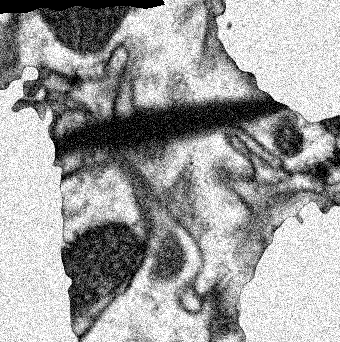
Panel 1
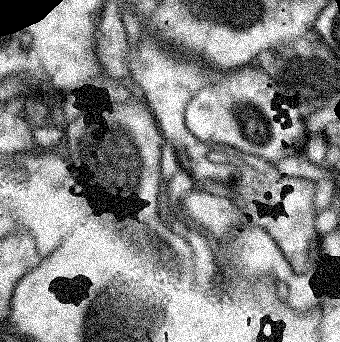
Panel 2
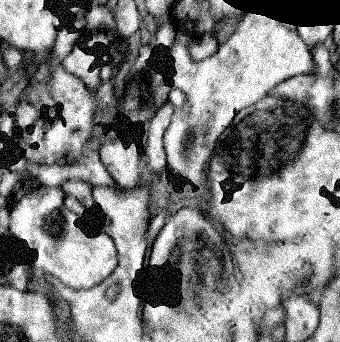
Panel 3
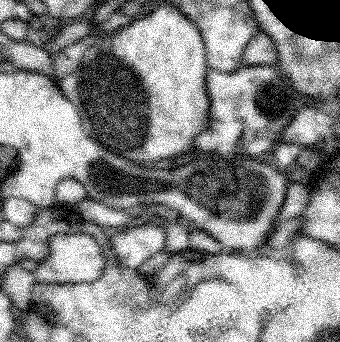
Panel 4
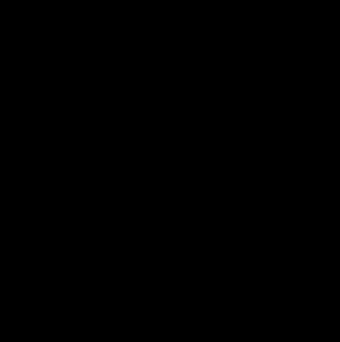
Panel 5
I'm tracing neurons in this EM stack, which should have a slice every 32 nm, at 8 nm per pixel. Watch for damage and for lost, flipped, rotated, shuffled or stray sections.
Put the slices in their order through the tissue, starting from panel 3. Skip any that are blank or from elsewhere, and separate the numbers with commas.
3, 1, 2, 4

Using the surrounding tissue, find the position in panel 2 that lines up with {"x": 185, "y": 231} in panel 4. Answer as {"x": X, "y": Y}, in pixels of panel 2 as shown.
{"x": 168, "y": 178}

